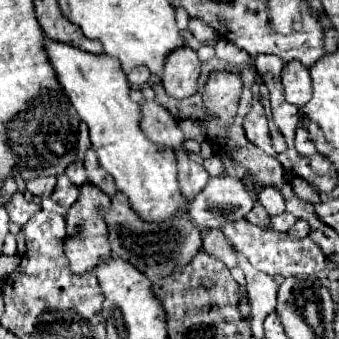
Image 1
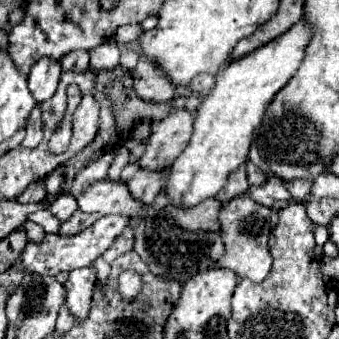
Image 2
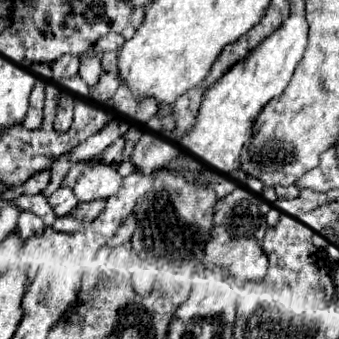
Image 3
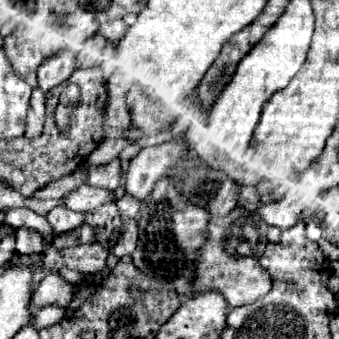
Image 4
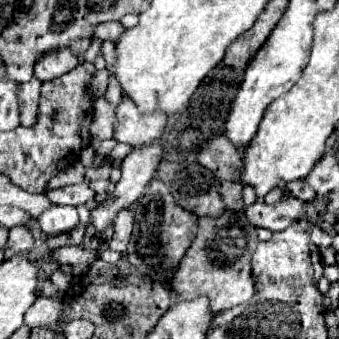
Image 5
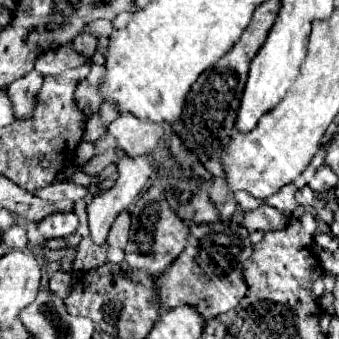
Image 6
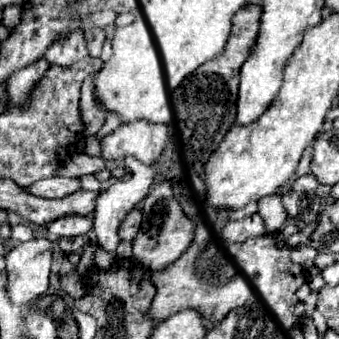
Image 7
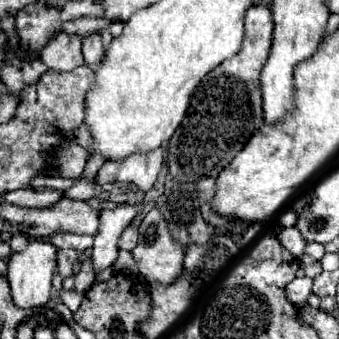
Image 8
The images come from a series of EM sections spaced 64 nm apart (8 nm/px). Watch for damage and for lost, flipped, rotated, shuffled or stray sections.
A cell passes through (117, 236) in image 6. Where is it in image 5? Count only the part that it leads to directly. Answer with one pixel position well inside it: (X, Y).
(123, 222)

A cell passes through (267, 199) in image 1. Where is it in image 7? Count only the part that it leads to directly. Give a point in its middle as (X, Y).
(67, 226)

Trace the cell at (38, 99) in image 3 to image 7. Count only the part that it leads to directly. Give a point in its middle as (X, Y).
(21, 87)

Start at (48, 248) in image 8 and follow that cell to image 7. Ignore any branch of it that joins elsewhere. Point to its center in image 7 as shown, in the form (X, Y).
(28, 265)

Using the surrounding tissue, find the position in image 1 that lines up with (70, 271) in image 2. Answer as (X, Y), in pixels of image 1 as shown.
(268, 271)

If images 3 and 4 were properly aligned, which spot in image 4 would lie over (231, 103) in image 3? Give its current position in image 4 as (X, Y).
(238, 92)

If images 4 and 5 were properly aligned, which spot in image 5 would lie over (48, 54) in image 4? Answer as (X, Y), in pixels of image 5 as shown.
(43, 52)

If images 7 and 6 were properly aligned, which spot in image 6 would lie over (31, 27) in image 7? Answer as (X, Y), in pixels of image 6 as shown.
(20, 32)

